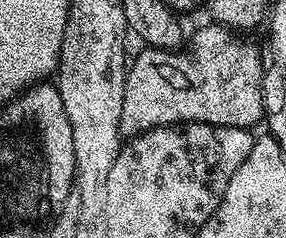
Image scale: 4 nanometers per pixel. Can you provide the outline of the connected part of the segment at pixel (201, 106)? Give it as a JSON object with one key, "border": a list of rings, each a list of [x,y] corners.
{"border":[[[209,25],[210,27],[202,27],[194,35],[194,53],[190,56],[186,55],[181,59],[178,56],[177,50],[163,51],[159,48],[147,46],[146,51],[142,51],[134,60],[131,61],[130,67],[125,72],[126,84],[124,85],[123,95],[123,112],[120,113],[118,134],[119,136],[126,137],[142,137],[147,133],[153,132],[155,129],[161,129],[164,127],[173,127],[175,125],[181,125],[183,123],[211,123],[217,127],[244,127],[247,129],[253,128],[253,123],[256,125],[263,122],[259,112],[259,58],[254,52],[249,52],[247,48],[241,46],[241,44],[235,39],[235,36],[231,34],[227,28],[219,25]]]}

